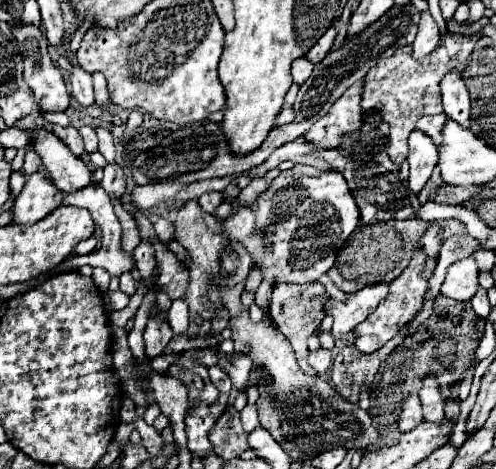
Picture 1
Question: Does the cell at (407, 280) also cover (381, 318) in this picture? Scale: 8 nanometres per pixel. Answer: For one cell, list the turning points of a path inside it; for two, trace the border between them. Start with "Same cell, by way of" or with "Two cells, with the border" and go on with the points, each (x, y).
Same cell, by way of (398, 299)

